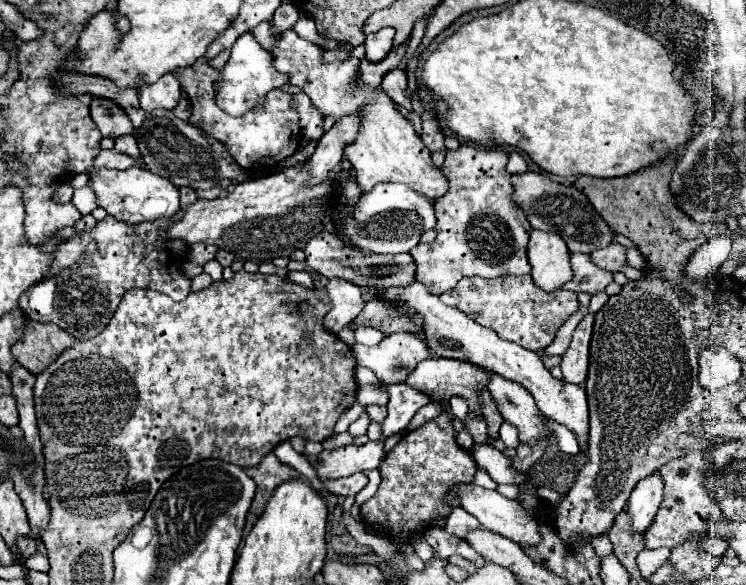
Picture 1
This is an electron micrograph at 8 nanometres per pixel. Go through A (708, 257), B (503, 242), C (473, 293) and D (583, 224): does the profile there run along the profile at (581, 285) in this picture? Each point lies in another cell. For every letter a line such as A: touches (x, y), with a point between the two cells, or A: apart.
A: apart
B: apart
C: touches (570, 290)
D: touches (581, 252)

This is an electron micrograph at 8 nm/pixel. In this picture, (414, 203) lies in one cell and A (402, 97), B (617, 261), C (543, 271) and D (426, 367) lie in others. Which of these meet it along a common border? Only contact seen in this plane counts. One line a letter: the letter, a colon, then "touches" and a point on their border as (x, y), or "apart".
A: apart
B: apart
C: apart
D: apart

